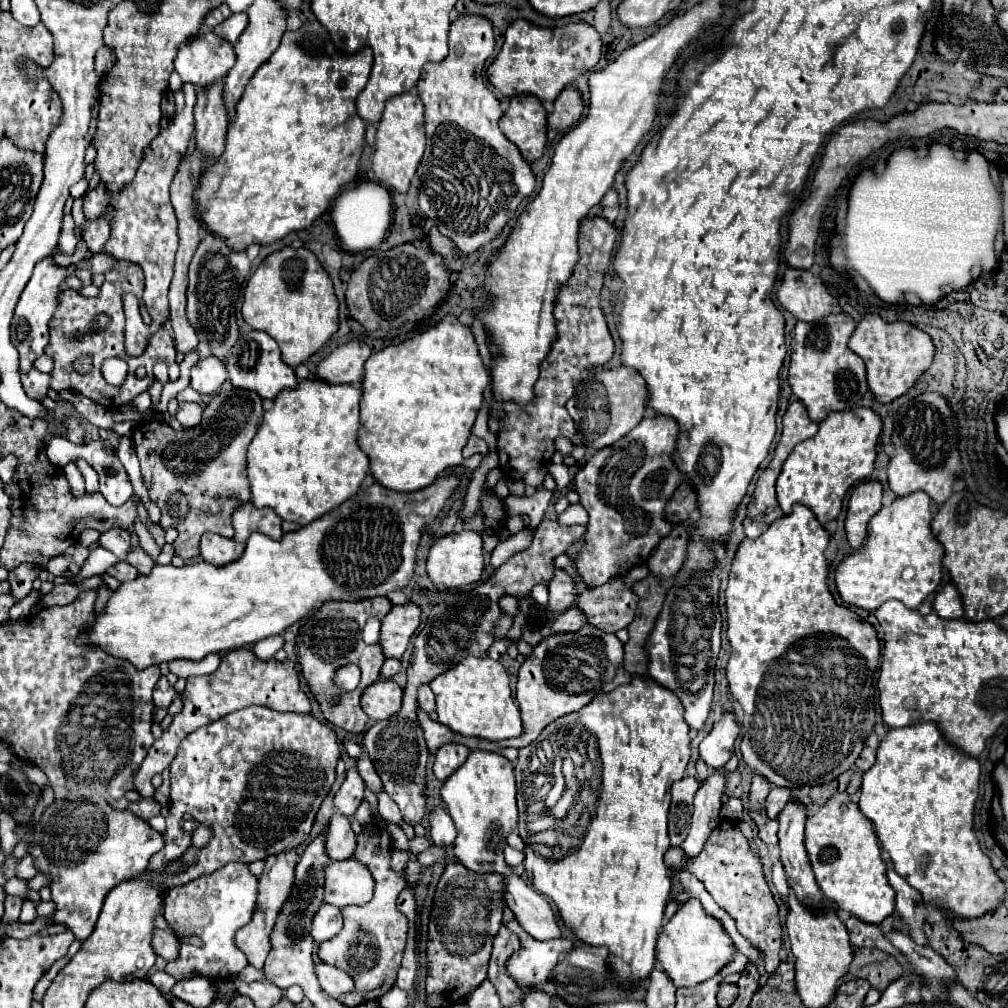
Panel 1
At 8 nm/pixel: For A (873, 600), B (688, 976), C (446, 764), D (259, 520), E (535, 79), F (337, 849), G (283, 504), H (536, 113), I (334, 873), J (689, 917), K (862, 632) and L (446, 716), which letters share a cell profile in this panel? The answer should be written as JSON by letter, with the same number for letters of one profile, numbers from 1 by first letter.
{"A":1,"B":2,"C":3,"D":4,"E":5,"F":6,"G":7,"H":8,"I":9,"J":2,"K":10,"L":11}

